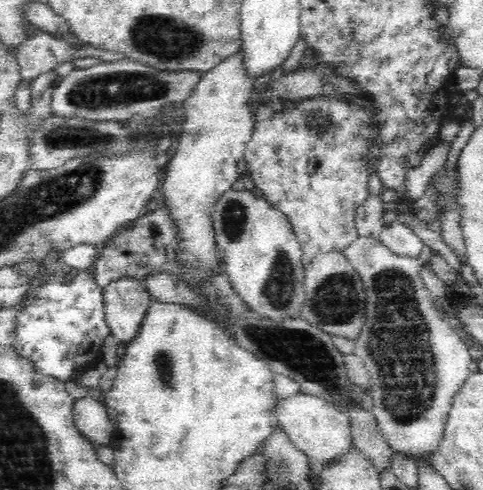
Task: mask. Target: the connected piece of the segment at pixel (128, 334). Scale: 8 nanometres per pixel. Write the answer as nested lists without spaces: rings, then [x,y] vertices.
[[[122,276],[103,288],[102,298],[109,332],[125,346],[137,332],[152,296],[142,281]]]

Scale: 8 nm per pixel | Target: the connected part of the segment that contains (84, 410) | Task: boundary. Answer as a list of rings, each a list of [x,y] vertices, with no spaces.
[[[96,396],[78,398],[73,406],[73,419],[80,434],[93,445],[110,446],[113,440],[114,424],[108,419],[104,402]]]

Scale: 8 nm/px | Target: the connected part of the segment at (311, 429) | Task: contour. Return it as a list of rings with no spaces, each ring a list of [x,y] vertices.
[[[298,392],[292,396],[282,397],[277,400],[275,405],[275,418],[278,421],[279,428],[283,429],[292,444],[306,453],[315,474],[319,474],[330,461],[336,460],[352,444],[349,416],[321,396]]]

